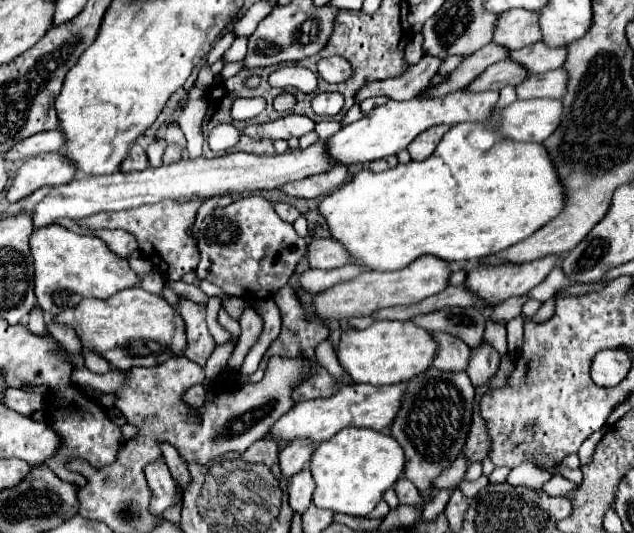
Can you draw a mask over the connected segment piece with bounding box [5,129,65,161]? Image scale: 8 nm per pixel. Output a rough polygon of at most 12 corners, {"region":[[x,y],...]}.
{"region":[[43,131],[19,141],[7,161],[29,159],[49,151],[63,151],[65,135]]}

